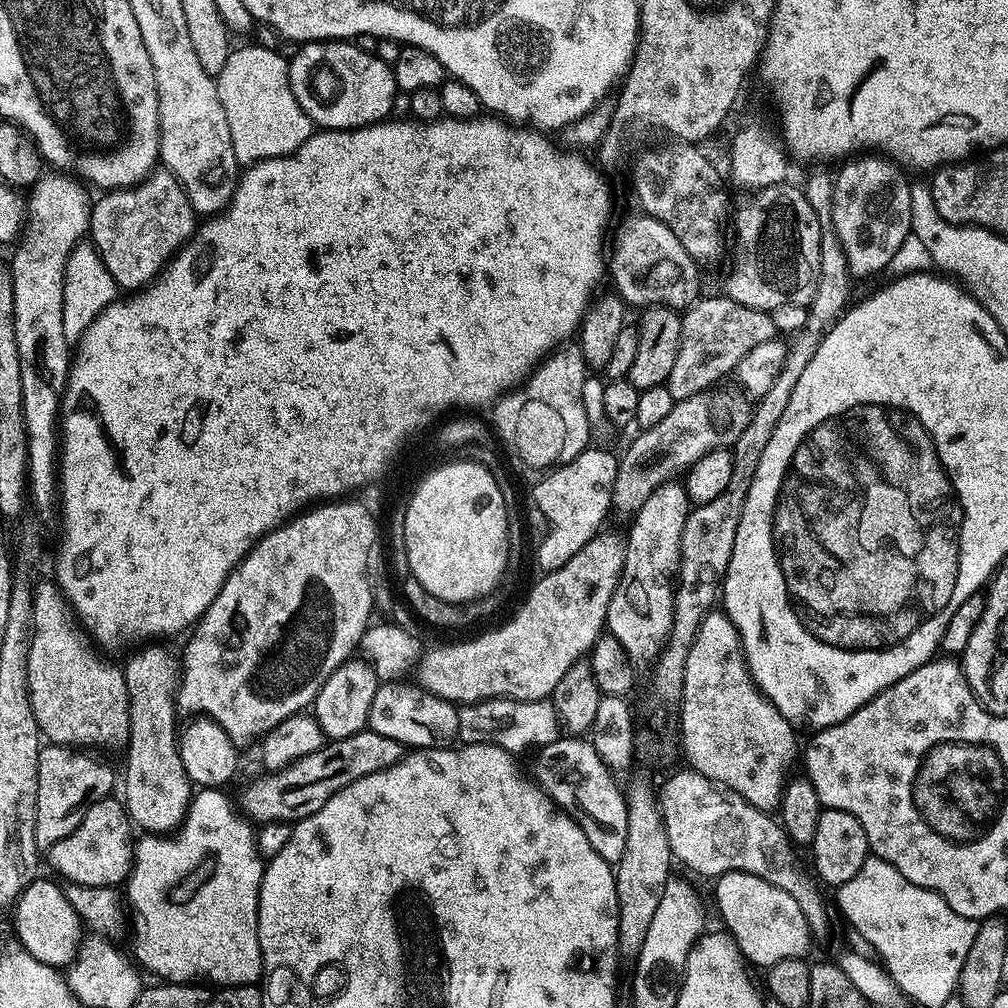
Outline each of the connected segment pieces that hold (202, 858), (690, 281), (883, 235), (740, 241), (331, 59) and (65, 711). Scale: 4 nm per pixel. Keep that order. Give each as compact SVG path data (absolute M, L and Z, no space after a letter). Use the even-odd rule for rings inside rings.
M201 787L188 805L188 813L174 838L144 834L134 848L132 874L126 881L127 899L140 911L148 940L136 944L136 956L161 981L174 984L207 982L212 986L255 985L261 979L264 959L256 933L256 911L265 861L256 853L253 825L228 801L219 787Z
M637 214L624 221L616 234L616 245L610 248L610 280L616 283L615 295L625 305L637 304L637 309L675 308L686 310L701 297L700 266L686 254L682 242L670 231L670 226L652 216Z
M876 154L849 159L844 166L832 181L832 225L846 256L849 273L856 278L876 276L891 265L898 246L902 246L912 231L912 184L893 161Z
M792 182L775 184L769 188L764 188L761 192L755 193L751 197L752 201L734 216L734 232L736 228L736 265L732 268L732 273L728 276L728 289L726 295L728 299L738 302L742 306L750 306L757 308L763 312L771 314L778 306L786 306L786 302L798 302L799 304L811 305L816 287L818 286L818 278L820 277L820 223L818 222L818 214L814 210L814 206L810 206L810 202L804 196L803 187L792 185Z
M321 40L300 44L298 54L288 61L290 90L298 98L298 106L311 118L313 125L324 130L338 128L364 128L367 124L379 124L392 116L392 104L398 91L394 74L386 62L376 57L375 51L359 48L359 43L343 40Z
M55 583L37 585L32 626L27 680L31 709L41 735L61 747L125 749L131 720L123 671L104 662L86 644L87 639L70 615L64 593Z

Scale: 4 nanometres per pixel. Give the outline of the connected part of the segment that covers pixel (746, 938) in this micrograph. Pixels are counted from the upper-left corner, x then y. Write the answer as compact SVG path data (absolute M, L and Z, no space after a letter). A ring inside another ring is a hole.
M727 872L719 876L715 884L716 908L725 924L721 925L736 941L749 965L756 967L757 964L761 970L767 970L786 958L809 955L808 947L814 943L812 931L802 910L798 910L798 902L794 902L786 890L778 890L778 886L770 886L770 882L745 872Z

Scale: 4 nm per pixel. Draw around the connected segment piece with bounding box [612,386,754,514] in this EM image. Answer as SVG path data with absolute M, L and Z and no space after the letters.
M713 386L704 392L694 394L685 400L678 400L658 422L658 426L643 429L632 440L632 445L619 457L616 466L616 477L612 487L612 502L618 509L625 508L628 514L654 494L654 490L676 471L687 469L698 458L702 458L715 448L728 448L750 426L750 418L754 407L753 401L739 387L724 388Z

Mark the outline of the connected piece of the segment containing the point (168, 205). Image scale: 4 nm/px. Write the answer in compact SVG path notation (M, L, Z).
M153 170L148 173L148 177L145 180L140 181L138 184L134 184L128 188L117 188L115 190L108 190L103 193L104 196L99 201L98 199L92 205L92 222L90 225L90 240L94 245L95 250L102 258L102 262L105 263L106 268L109 270L110 274L114 278L117 289L124 290L140 290L145 286L152 283L153 280L159 276L160 272L164 268L164 265L180 251L180 247L186 243L188 239L192 236L193 232L196 231L198 227L198 213L192 208L192 203L190 198L186 194L186 190L178 182L178 178L172 172L167 170Z

